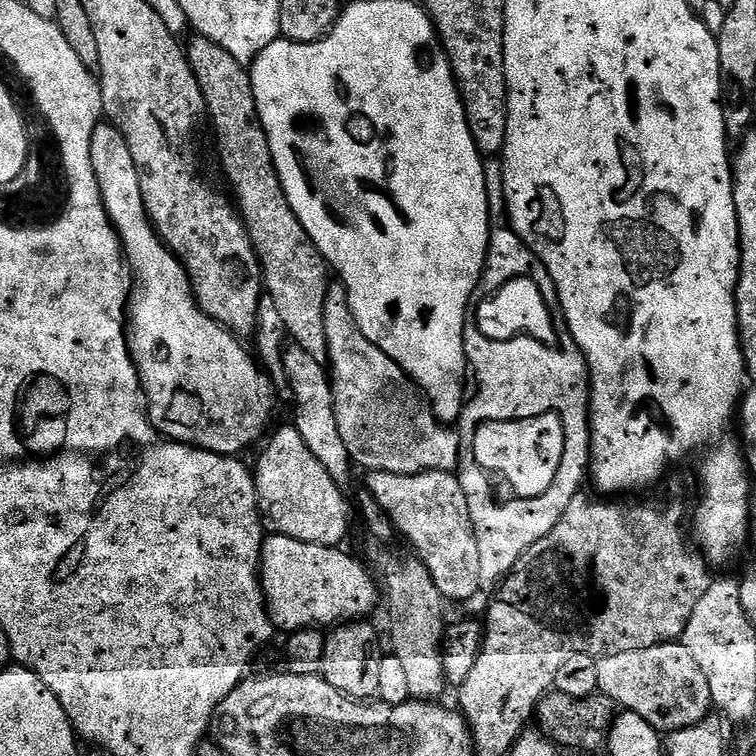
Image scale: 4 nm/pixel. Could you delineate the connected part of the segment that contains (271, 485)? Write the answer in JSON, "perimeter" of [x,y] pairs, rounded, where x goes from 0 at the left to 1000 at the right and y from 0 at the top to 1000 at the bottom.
{"perimeter":[[[390,563],[380,565],[353,578],[354,589],[339,619],[336,614],[339,671],[344,673],[345,689],[356,705],[368,709],[394,712],[433,725],[454,721],[460,704],[462,665],[459,669],[455,664],[451,644],[431,627],[426,611],[410,601],[405,585],[399,585],[399,574],[394,574]]]}

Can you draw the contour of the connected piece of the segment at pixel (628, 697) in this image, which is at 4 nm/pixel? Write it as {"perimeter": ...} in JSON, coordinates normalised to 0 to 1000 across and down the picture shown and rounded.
{"perimeter":[[[901,849],[792,869],[788,913],[811,926],[816,938],[844,944],[874,971],[923,960],[944,937],[933,890]]]}

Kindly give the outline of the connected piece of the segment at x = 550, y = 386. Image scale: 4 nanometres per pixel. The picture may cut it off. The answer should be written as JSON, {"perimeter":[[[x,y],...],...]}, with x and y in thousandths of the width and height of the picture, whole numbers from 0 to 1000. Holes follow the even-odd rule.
{"perimeter":[[[622,431],[615,435],[615,460],[614,467],[618,471],[619,481],[620,481],[620,500],[615,504],[615,513],[612,519],[612,529],[610,533],[611,548],[608,549],[608,554],[606,557],[606,575],[610,583],[608,589],[608,612],[606,615],[606,628],[608,631],[608,642],[611,643],[611,653],[616,653],[616,669],[622,669],[622,690],[624,692],[624,700],[627,701],[627,706],[632,712],[632,743],[635,745],[635,782],[626,786],[624,790],[616,795],[616,804],[620,804],[620,811],[632,812],[627,810],[639,811],[642,806],[644,806],[648,798],[647,784],[652,782],[660,774],[661,769],[667,766],[668,762],[672,761],[672,755],[675,755],[679,749],[685,743],[685,738],[690,738],[690,733],[696,733],[696,728],[701,728],[701,722],[706,722],[706,717],[712,717],[712,712],[722,712],[722,706],[728,706],[728,701],[733,701],[733,696],[738,696],[738,685],[743,685],[743,680],[749,680],[749,669],[754,669],[754,664],[759,664],[759,659],[765,655],[769,655],[770,647],[767,646],[780,630],[780,612],[783,610],[783,570],[780,567],[780,546],[778,544],[778,530],[782,528],[782,503],[779,500],[778,492],[778,480],[774,478],[774,471],[769,468],[767,460],[762,454],[758,452],[758,447],[753,440],[753,437],[749,431],[742,433],[739,435],[739,446],[742,447],[741,459],[738,458],[728,458],[722,456],[709,448],[704,448],[704,446],[698,443],[684,444],[681,447],[676,447],[673,450],[667,451],[656,451],[653,448],[648,448],[643,446],[643,443],[638,442],[630,431]],[[724,546],[731,546],[741,553],[743,569],[747,574],[747,594],[743,595],[743,608],[742,615],[738,616],[738,624],[733,631],[731,642],[728,643],[725,648],[714,657],[706,657],[704,660],[687,660],[687,659],[676,659],[677,661],[672,661],[668,667],[656,667],[656,661],[651,657],[651,646],[646,642],[647,631],[643,628],[642,622],[634,618],[630,614],[628,603],[624,599],[624,577],[626,567],[635,565],[640,558],[648,557],[675,557],[675,556],[685,556],[685,554],[696,554],[704,552],[714,552],[720,550]]]}

